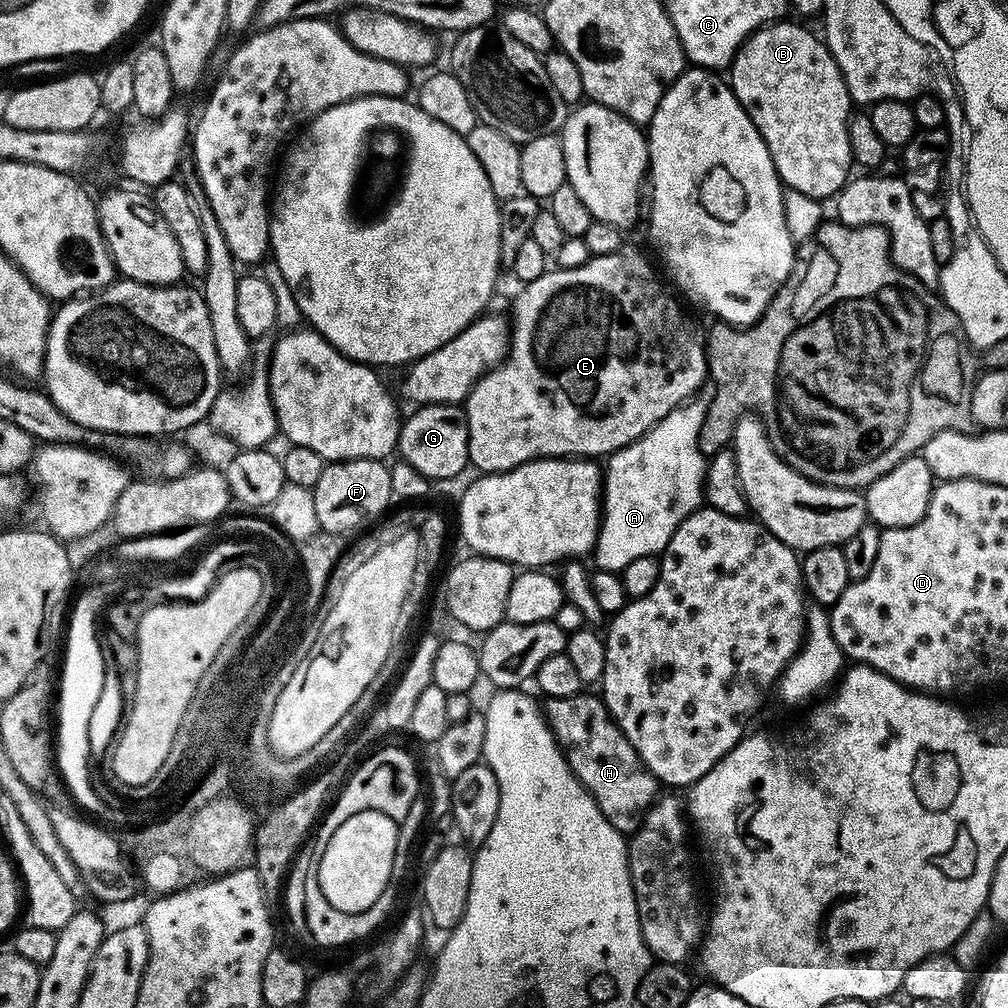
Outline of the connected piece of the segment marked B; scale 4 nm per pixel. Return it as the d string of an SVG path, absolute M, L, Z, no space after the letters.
M780 23L761 27L744 41L731 60L730 87L746 110L750 122L754 122L758 134L762 134L781 181L789 189L800 191L814 201L824 202L827 196L835 197L848 183L848 171L854 168L848 137L848 118L853 115L854 101L838 62L834 62L823 39L796 24Z

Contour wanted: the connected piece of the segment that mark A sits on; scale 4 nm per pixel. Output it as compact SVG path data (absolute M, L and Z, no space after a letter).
M693 398L686 404L679 404L662 422L658 422L645 436L627 444L625 448L611 453L602 468L602 515L600 533L596 539L595 567L602 572L623 572L634 558L646 558L663 553L674 530L686 517L701 507L704 500L704 470L706 458L698 450L698 430L704 421L707 403Z

